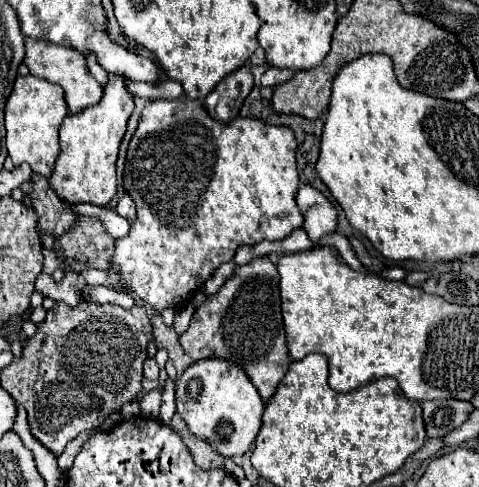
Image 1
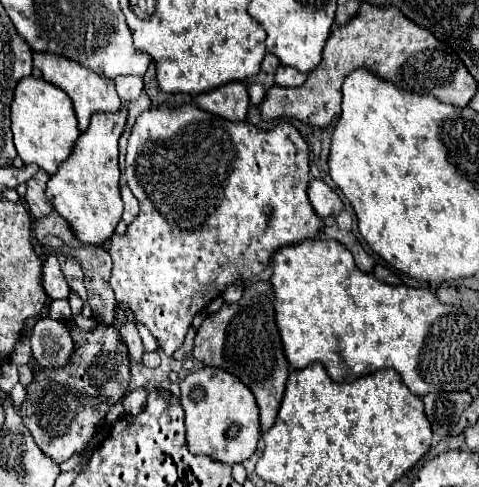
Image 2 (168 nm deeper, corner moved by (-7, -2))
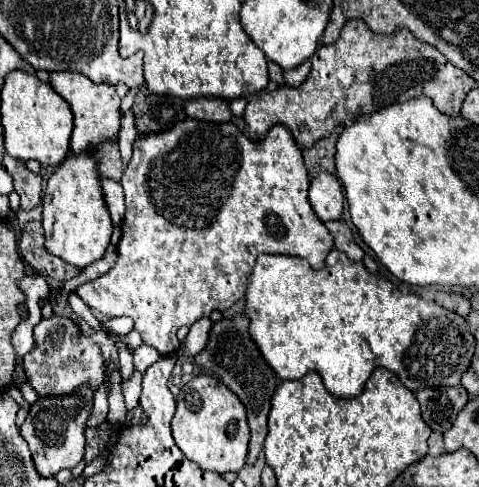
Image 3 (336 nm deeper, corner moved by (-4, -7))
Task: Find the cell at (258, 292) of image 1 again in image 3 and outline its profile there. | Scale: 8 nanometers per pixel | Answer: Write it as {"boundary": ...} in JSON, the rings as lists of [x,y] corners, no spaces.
{"boundary":[[[238,313],[230,319],[216,321],[210,329],[210,337],[206,347],[194,357],[196,365],[200,365],[208,373],[216,373],[220,381],[230,387],[240,401],[246,405],[248,411],[248,425],[252,431],[250,439],[250,453],[248,453],[248,465],[252,465],[258,459],[258,453],[264,447],[264,439],[268,435],[268,411],[270,411],[270,399],[276,391],[278,377],[268,367],[266,359],[260,355],[260,349],[256,347],[254,339],[248,331],[248,317],[244,313]]]}

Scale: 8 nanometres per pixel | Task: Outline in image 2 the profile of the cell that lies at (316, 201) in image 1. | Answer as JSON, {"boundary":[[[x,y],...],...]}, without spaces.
{"boundary":[[[323,180],[309,182],[309,200],[317,212],[317,216],[337,216],[343,210],[343,202],[335,190],[331,190]]]}

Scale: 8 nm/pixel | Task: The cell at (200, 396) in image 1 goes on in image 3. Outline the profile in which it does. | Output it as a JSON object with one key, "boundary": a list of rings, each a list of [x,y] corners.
{"boundary":[[[198,375],[182,385],[176,399],[176,413],[172,419],[172,435],[180,451],[204,471],[240,471],[246,465],[250,427],[246,421],[246,407],[240,399],[214,375]]]}

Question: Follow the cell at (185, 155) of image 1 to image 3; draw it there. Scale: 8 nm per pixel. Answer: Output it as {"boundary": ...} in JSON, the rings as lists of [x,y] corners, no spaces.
{"boundary":[[[184,119],[176,123],[170,131],[162,131],[160,135],[140,135],[134,143],[134,155],[124,169],[122,175],[122,187],[126,195],[126,217],[122,223],[122,239],[118,243],[118,259],[114,267],[100,275],[94,281],[88,281],[76,289],[76,293],[82,297],[84,303],[88,303],[92,309],[106,317],[132,317],[134,319],[134,329],[142,335],[146,345],[152,345],[160,355],[172,355],[176,353],[180,341],[176,337],[176,331],[182,325],[192,325],[194,321],[208,317],[214,309],[228,309],[232,307],[238,299],[246,295],[248,279],[252,275],[252,267],[256,263],[256,257],[262,253],[286,253],[294,257],[306,259],[314,269],[324,265],[324,259],[328,251],[334,245],[334,239],[330,231],[324,227],[324,223],[312,213],[312,207],[308,203],[308,171],[304,167],[302,151],[296,147],[296,141],[292,133],[284,125],[274,125],[264,141],[254,141],[248,139],[234,123],[208,123],[208,121],[198,121],[198,119]]]}

